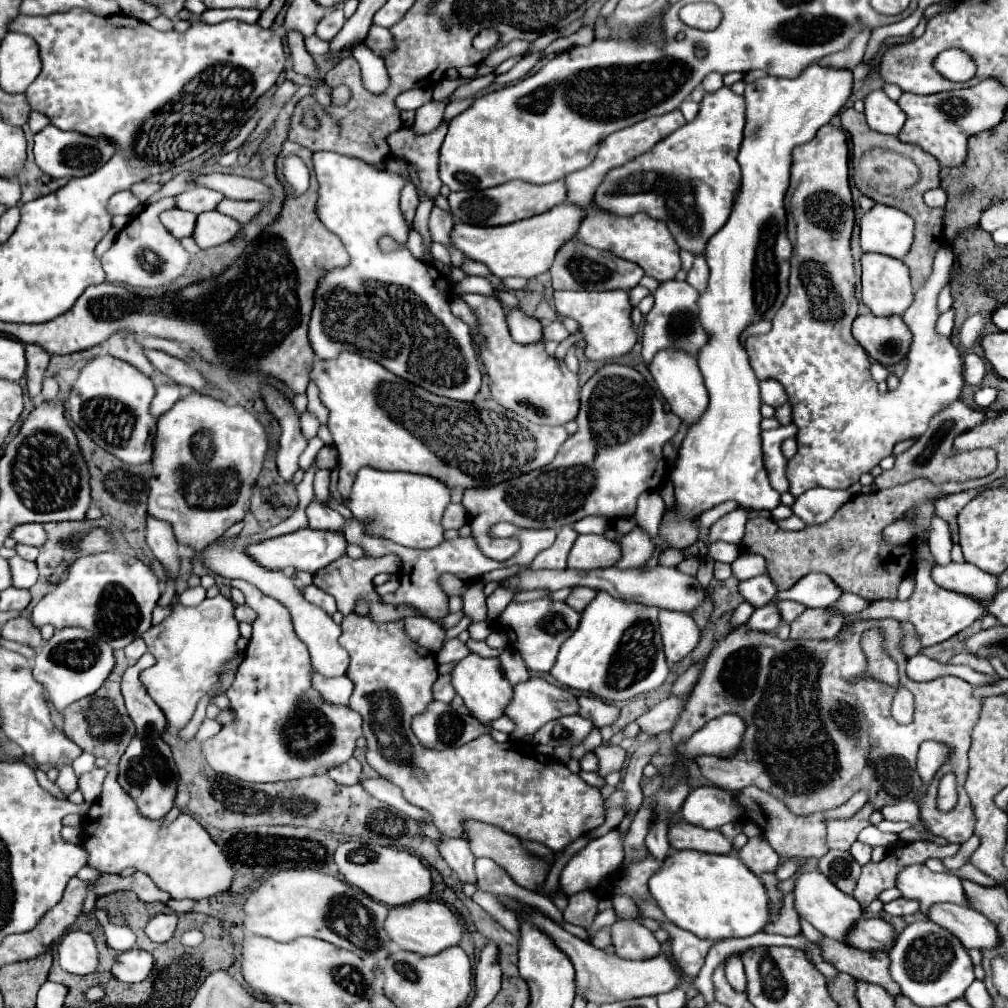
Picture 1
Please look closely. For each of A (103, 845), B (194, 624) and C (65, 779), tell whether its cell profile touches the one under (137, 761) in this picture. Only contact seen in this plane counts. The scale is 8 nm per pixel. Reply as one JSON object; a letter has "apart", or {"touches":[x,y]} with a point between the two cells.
{"A":{"touches":[133,798]},"B":{"touches":[145,687]},"C":"apart"}

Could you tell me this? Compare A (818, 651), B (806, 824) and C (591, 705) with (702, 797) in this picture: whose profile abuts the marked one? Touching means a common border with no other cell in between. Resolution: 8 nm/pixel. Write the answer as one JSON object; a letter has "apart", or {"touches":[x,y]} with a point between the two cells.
{"A":{"touches":[724,790]},"B":{"touches":[739,806]},"C":"apart"}

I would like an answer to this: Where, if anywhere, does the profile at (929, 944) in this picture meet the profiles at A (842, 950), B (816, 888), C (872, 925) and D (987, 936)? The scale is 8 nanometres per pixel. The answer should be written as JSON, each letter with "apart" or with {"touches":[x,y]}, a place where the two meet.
{"A":{"touches":[891,975]},"B":"apart","C":{"touches":[892,944]},"D":{"touches":[947,930]}}

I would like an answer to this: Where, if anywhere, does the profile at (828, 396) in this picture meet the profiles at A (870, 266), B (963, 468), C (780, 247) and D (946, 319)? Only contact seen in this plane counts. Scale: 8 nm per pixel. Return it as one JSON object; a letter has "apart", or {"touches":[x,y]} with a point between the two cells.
{"A":{"touches":[911,303]},"B":{"touches":[933,415]},"C":{"touches":[789,264]},"D":{"touches":[935,329]}}

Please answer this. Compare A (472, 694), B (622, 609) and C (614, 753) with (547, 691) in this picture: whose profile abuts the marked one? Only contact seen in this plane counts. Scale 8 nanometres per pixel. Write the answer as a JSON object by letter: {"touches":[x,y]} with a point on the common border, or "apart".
{"A":{"touches":[511,699]},"B":{"touches":[559,685]},"C":"apart"}

